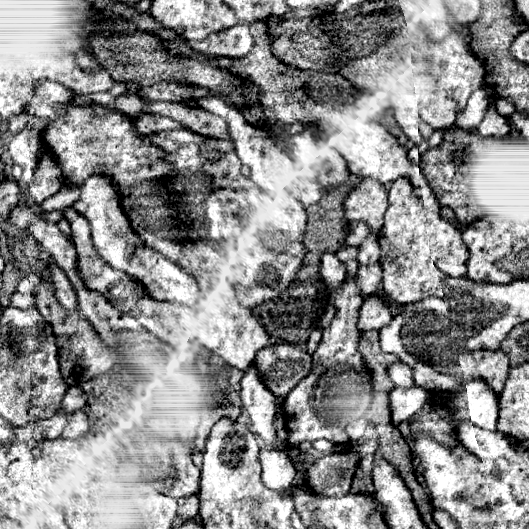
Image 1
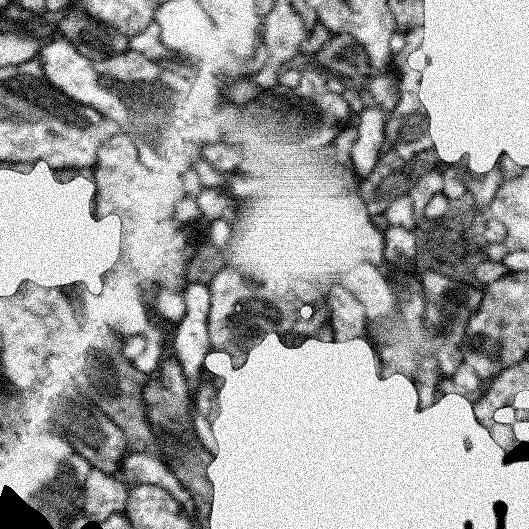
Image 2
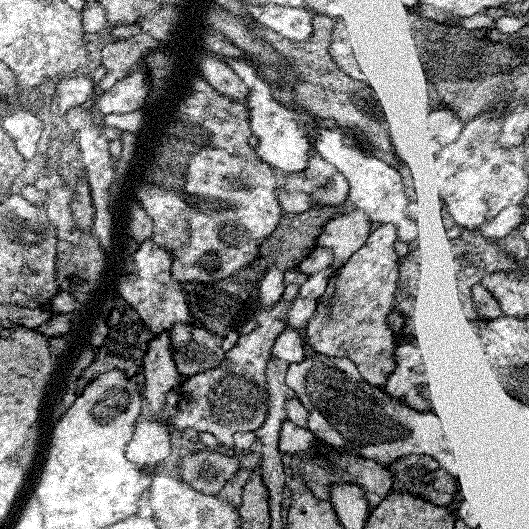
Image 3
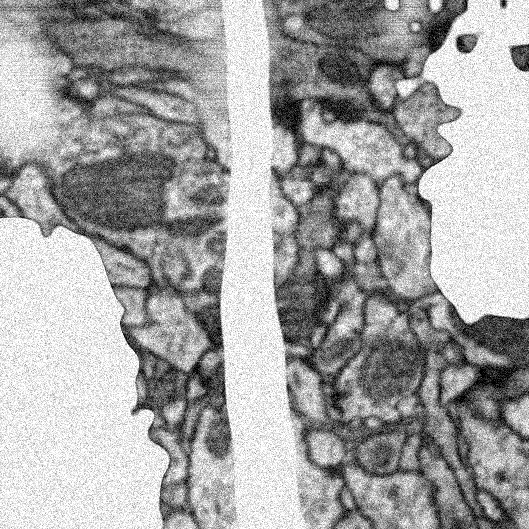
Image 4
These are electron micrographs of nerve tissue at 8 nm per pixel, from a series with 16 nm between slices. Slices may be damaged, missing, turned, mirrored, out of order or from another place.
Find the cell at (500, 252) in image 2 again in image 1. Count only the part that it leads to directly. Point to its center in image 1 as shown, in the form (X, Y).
(78, 426)

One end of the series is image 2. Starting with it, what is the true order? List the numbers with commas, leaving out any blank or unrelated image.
2, 4, 1, 3

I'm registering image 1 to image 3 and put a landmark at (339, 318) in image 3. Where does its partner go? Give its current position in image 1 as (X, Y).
(409, 265)

